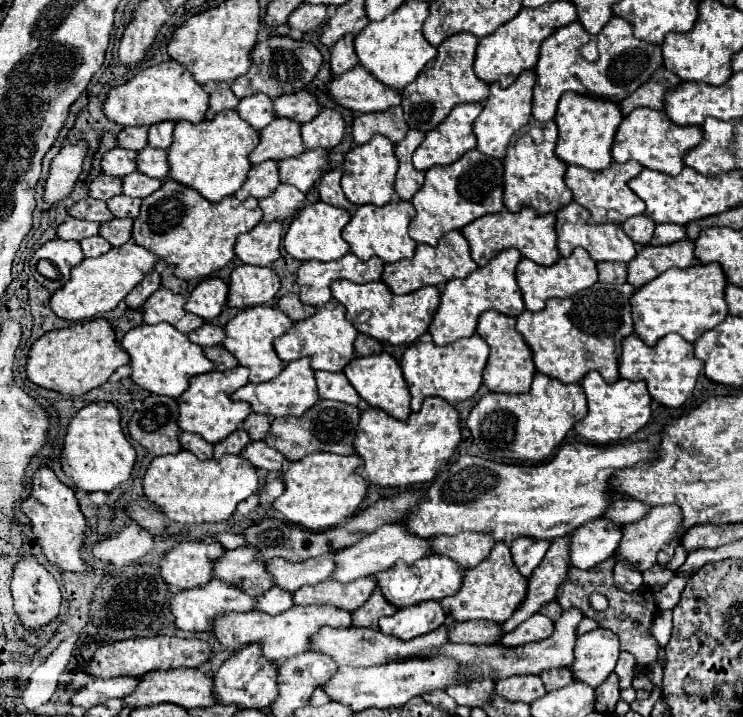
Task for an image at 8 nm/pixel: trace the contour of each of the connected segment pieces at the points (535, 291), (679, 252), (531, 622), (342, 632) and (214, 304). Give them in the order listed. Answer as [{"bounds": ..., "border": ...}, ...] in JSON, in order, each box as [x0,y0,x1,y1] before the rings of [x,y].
[{"bounds":[517,248,597,312],"border":[[[575,248],[571,256],[559,258],[551,266],[539,266],[533,260],[527,260],[527,258],[523,258],[517,264],[517,284],[521,288],[525,308],[529,312],[541,312],[543,304],[549,298],[569,298],[571,294],[575,294],[583,288],[589,288],[595,282],[597,282],[597,264],[591,260],[591,256],[583,248]]]},{"bounds":[627,240,699,288],"border":[[[679,240],[669,246],[643,246],[637,256],[627,264],[627,282],[641,288],[669,268],[689,268],[699,264],[693,254],[693,240]]]},{"bounds":[501,614,553,648],"border":[[[533,614],[523,624],[519,624],[513,632],[501,636],[501,644],[509,646],[509,648],[523,646],[523,644],[529,644],[529,642],[545,640],[545,638],[551,636],[551,632],[553,632],[553,622],[543,614]]]},{"bounds":[311,626,447,666],"border":[[[323,626],[319,628],[319,632],[313,636],[311,640],[311,648],[313,652],[319,654],[327,654],[331,656],[337,666],[375,666],[375,664],[387,664],[387,662],[401,662],[409,656],[415,656],[417,652],[429,652],[435,646],[441,646],[447,642],[447,626],[437,628],[435,632],[429,632],[425,636],[419,636],[415,640],[403,642],[399,638],[387,636],[379,630],[371,630],[371,628],[331,628],[331,626]]]},{"bounds":[185,278,227,320],"border":[[[205,278],[191,292],[185,308],[191,314],[201,316],[203,320],[211,320],[221,314],[227,302],[227,284],[221,278]]]}]

